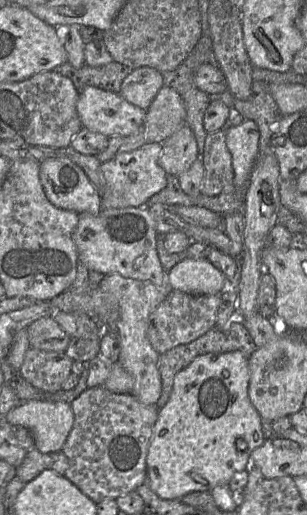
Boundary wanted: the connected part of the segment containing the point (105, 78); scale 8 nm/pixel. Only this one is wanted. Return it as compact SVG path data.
M67 61L57 66L54 71L69 78L79 93L88 86L95 86L119 94L123 80L133 70L117 62L101 67L85 64L80 68L75 68Z

